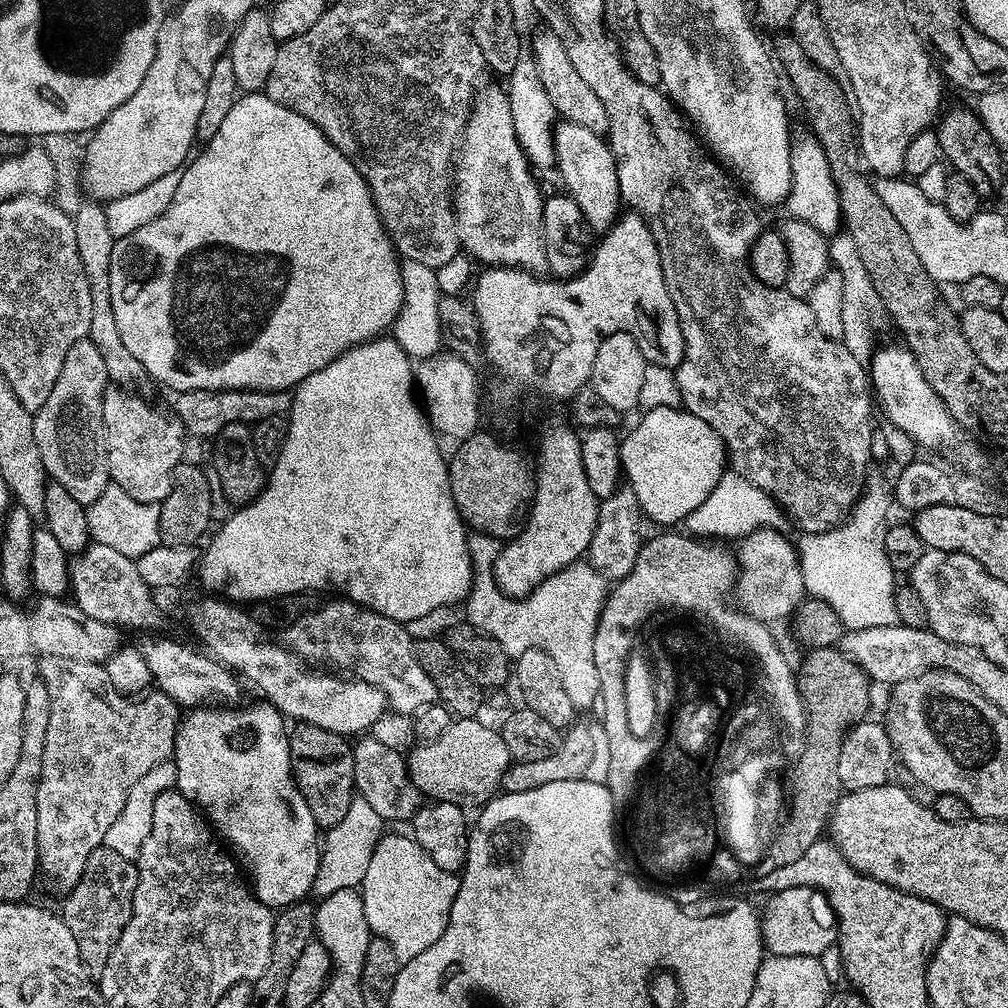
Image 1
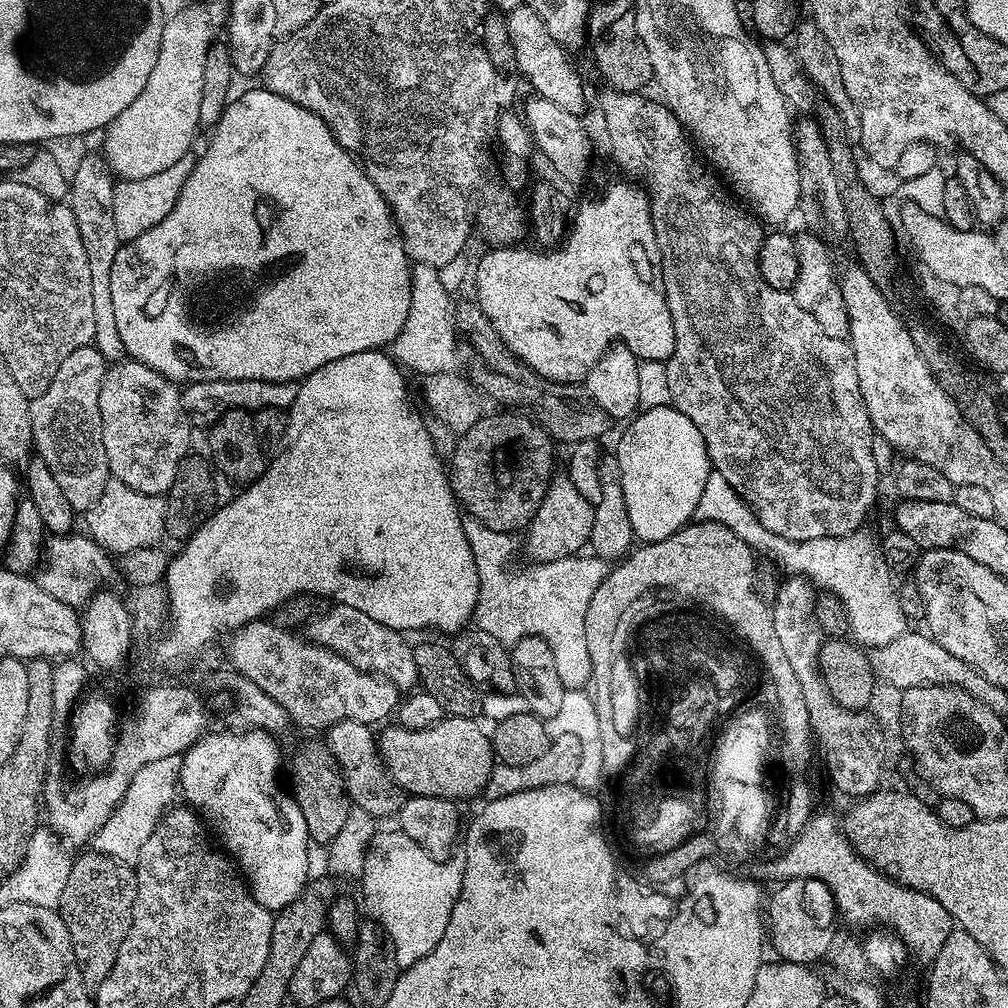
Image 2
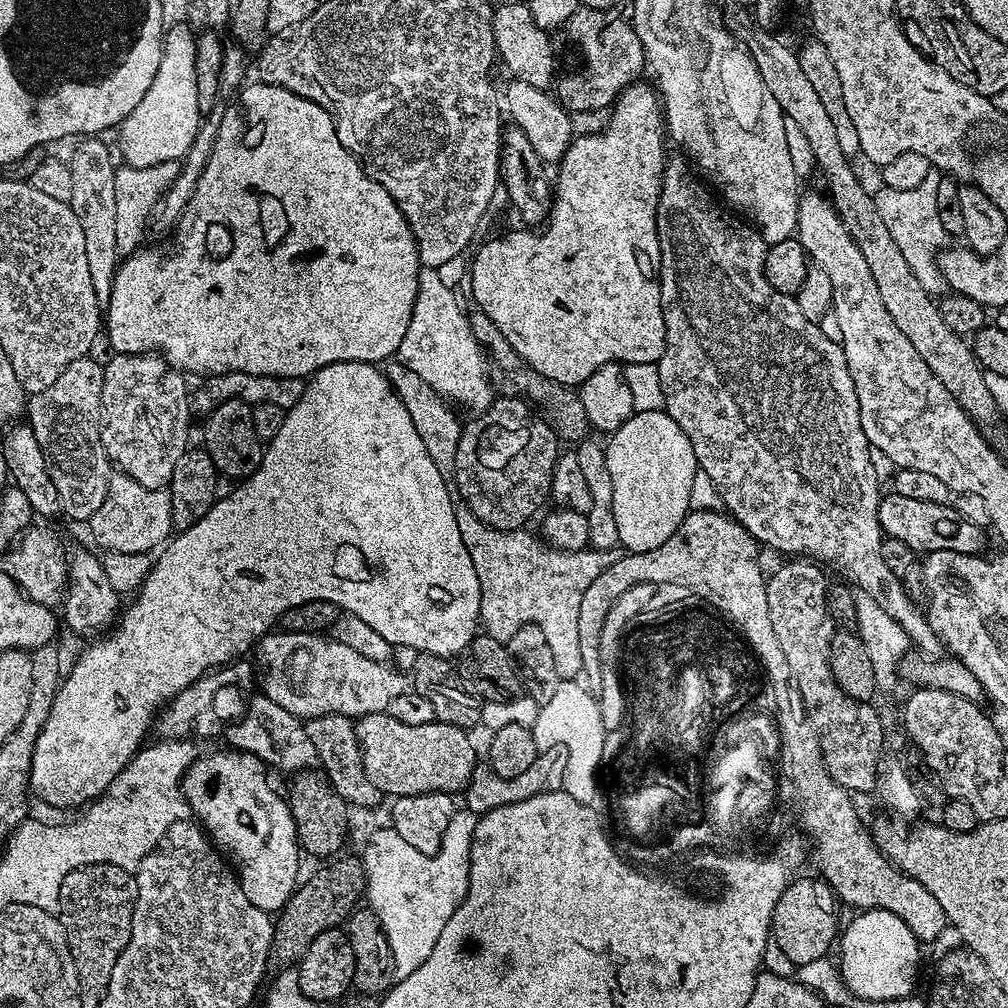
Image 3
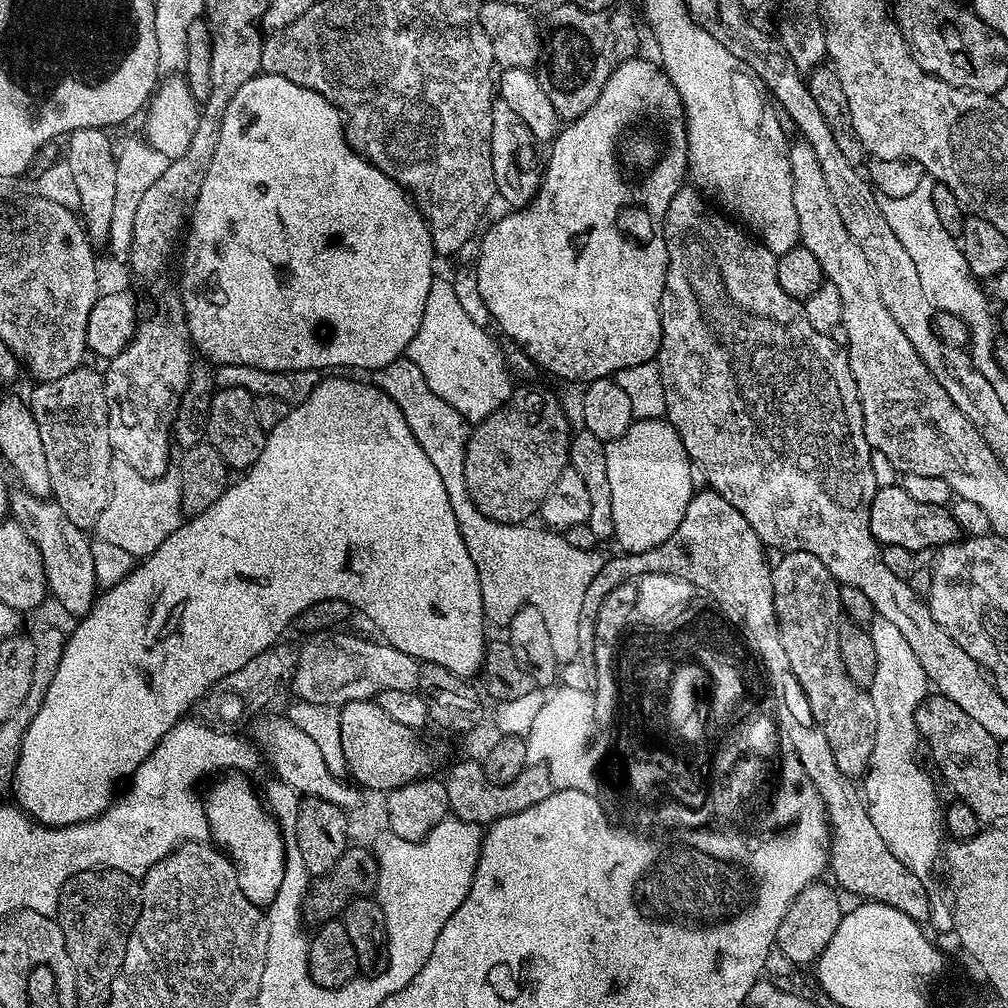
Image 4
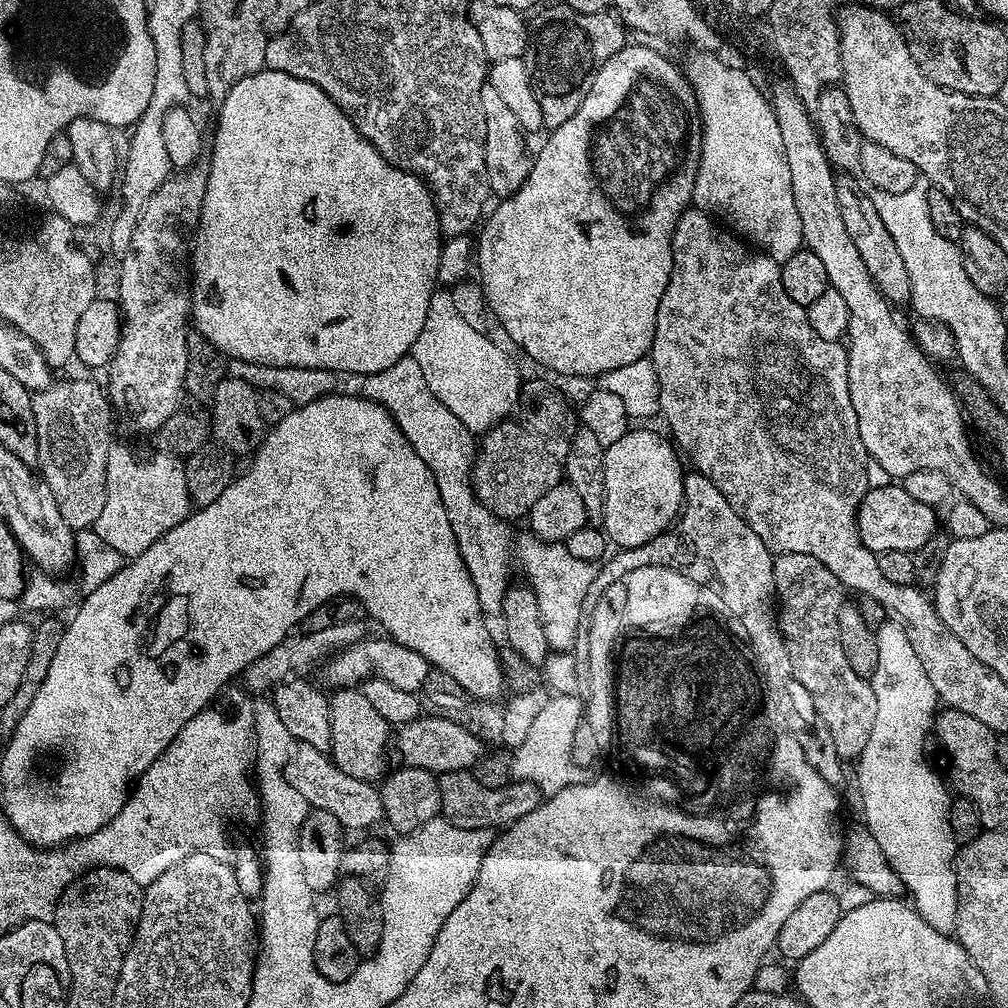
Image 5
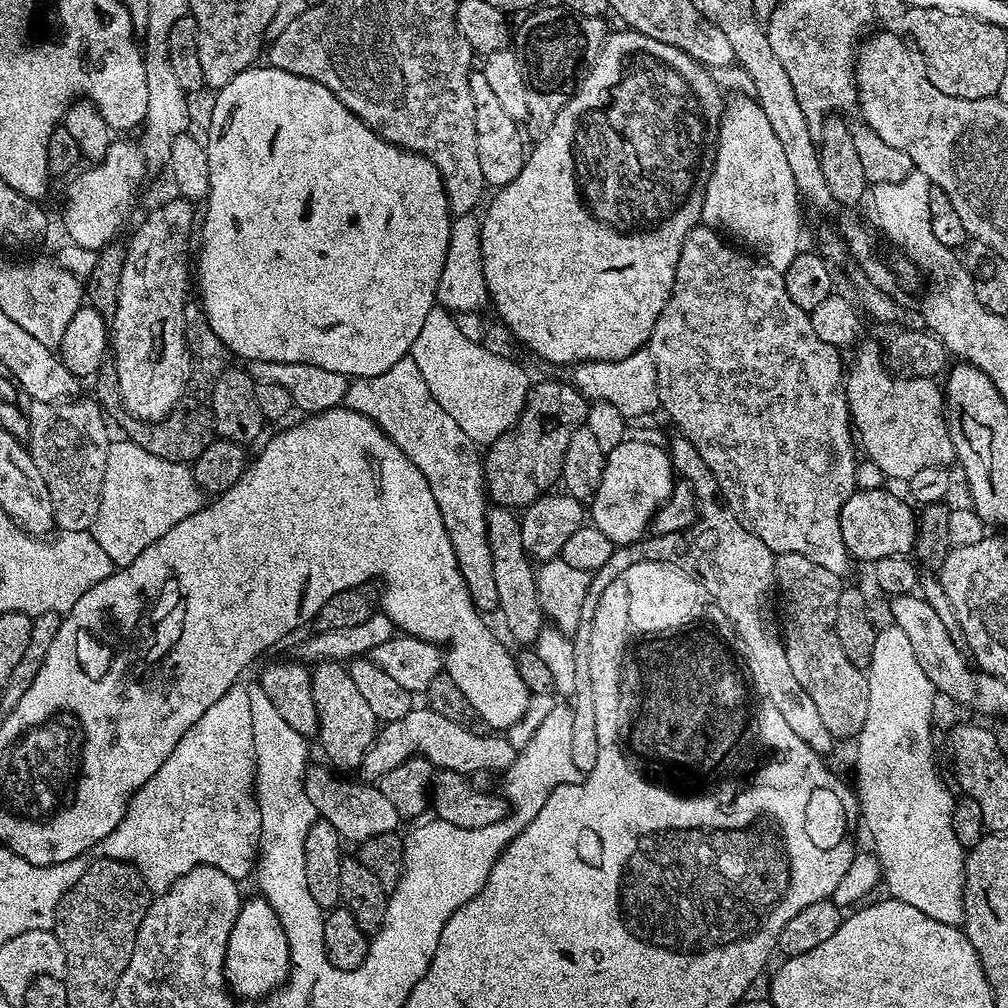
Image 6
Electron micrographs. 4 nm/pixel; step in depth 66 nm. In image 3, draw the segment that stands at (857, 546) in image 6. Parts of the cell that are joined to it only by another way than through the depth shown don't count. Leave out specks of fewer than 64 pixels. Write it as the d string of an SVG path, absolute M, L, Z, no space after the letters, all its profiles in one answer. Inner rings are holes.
M889 491L880 501L878 510L880 531L889 540L906 542L917 554L950 550L958 554L981 555L984 549L985 529L974 526L970 518L962 518L952 504L921 502L915 498L902 498L902 494Z

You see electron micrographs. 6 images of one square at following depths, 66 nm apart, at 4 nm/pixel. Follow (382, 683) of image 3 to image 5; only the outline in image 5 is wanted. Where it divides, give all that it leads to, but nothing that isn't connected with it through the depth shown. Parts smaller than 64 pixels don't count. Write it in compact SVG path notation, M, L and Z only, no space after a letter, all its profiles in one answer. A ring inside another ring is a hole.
M367 638L335 653L323 665L323 668L325 667L324 680L329 684L329 689L360 686L364 681L371 680L374 676L380 676L386 682L390 682L402 690L419 693L423 689L430 671L428 660L422 658L422 654L418 654L418 650L410 650L410 646L402 646L391 638L383 639Z

